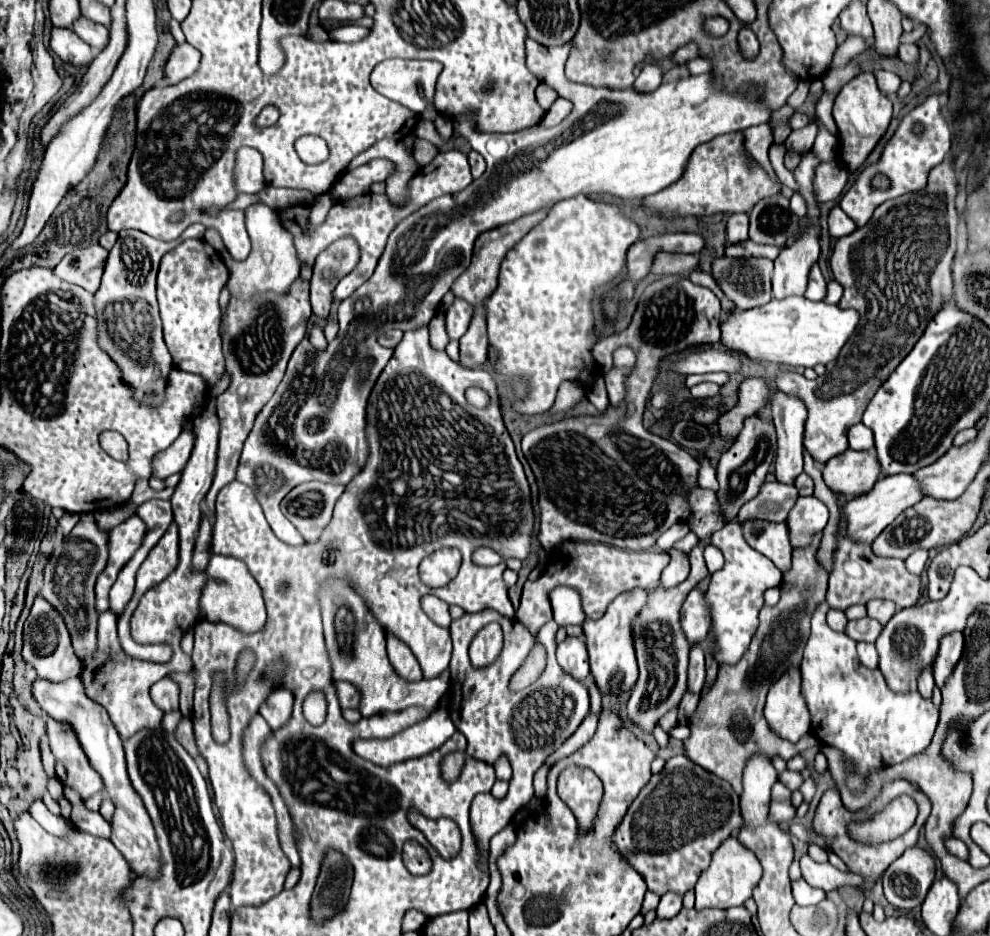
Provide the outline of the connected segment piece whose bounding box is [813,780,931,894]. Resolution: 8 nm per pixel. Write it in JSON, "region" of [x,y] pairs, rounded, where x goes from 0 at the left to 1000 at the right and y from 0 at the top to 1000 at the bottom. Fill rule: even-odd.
{"region":[[[916,833],[894,835],[892,842],[890,842],[890,848],[888,848],[876,863],[870,863],[870,865],[866,865],[866,868],[860,868],[860,865],[856,865],[856,863],[852,861],[852,857],[849,857],[845,844],[835,844],[835,846],[831,848],[831,853],[829,853],[825,865],[823,865],[821,887],[823,887],[823,889],[835,900],[835,904],[856,923],[856,927],[858,927],[860,932],[872,936],[872,944],[866,947],[866,949],[868,949],[872,955],[878,955],[878,953],[882,951],[884,942],[886,942],[886,940],[890,938],[890,934],[896,929],[896,925],[898,925],[906,915],[910,915],[916,906],[920,906],[920,904],[926,902],[928,889],[930,889],[932,880],[934,880],[934,876],[936,876],[936,872],[938,872],[938,868],[940,868],[940,859],[936,859],[936,853],[934,853],[930,846],[926,846]],[[910,848],[920,850],[920,853],[926,857],[926,863],[928,863],[926,876],[924,876],[924,880],[916,887],[914,893],[910,893],[910,895],[906,895],[906,897],[900,897],[900,900],[896,900],[896,902],[890,902],[890,904],[874,904],[874,902],[868,902],[868,900],[864,900],[864,897],[858,895],[858,891],[854,889],[854,882],[856,882],[858,878],[870,878],[870,876],[878,874],[882,868],[890,865],[898,855],[902,855],[902,853],[906,853],[906,850],[910,850]]]}

